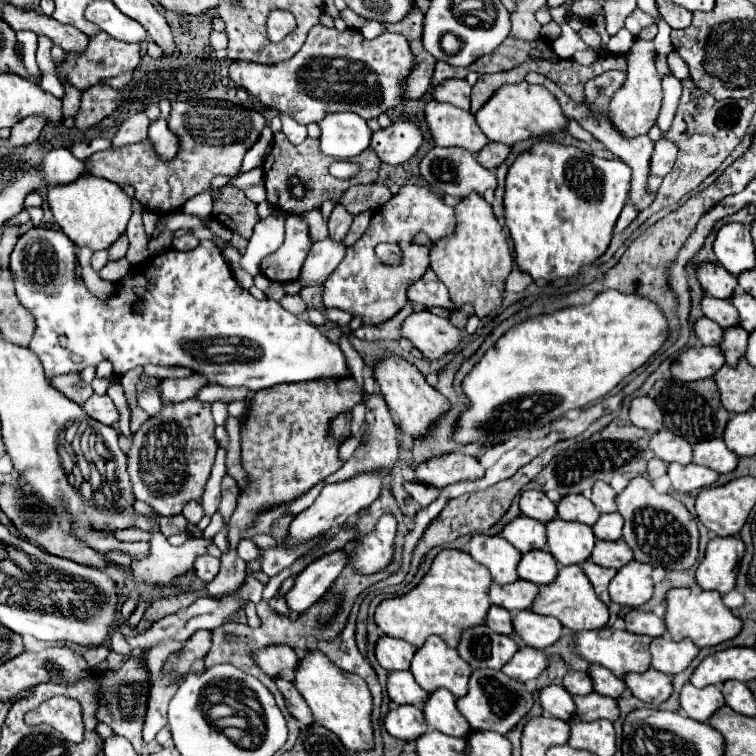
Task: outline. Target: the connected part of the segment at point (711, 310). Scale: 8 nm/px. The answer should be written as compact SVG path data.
M703 296L701 310L707 318L717 322L721 328L729 328L729 326L739 324L739 318L737 318L739 314L737 314L735 306L729 304L729 300L717 300L713 296Z

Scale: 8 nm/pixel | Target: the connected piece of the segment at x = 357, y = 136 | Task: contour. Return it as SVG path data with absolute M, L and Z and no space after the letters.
M335 112L319 122L321 152L339 160L361 154L371 140L371 130L361 116L353 112Z

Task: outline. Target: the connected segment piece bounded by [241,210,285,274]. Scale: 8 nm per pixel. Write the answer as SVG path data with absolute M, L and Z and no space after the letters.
M277 210L275 214L271 214L265 220L259 220L255 224L253 236L249 238L249 246L241 258L241 266L251 272L257 274L261 260L269 254L273 254L281 244L283 244L283 222L285 222L285 212Z

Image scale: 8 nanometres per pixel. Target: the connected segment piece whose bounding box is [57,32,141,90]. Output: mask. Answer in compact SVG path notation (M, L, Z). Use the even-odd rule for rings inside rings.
M99 32L89 40L89 46L83 54L67 54L67 60L61 68L57 68L57 76L61 80L69 80L77 90L85 90L93 84L97 84L103 78L113 78L125 72L131 72L139 64L139 44L127 44L121 40L113 40L113 36Z

